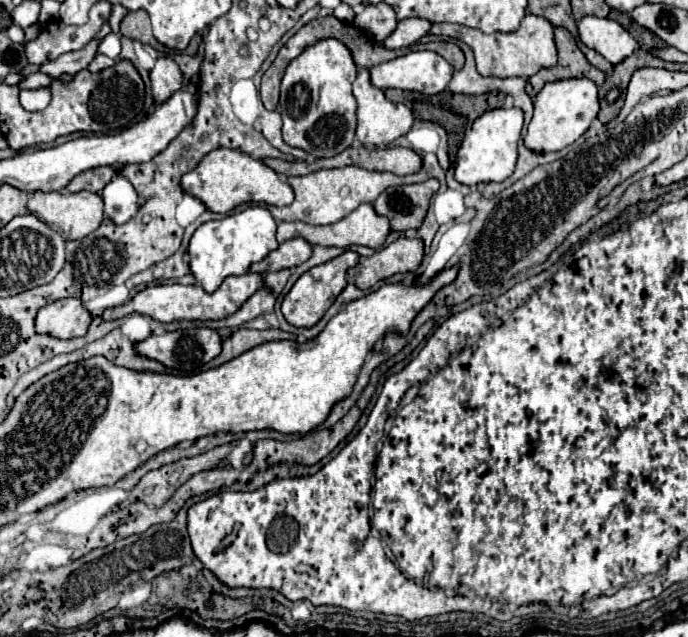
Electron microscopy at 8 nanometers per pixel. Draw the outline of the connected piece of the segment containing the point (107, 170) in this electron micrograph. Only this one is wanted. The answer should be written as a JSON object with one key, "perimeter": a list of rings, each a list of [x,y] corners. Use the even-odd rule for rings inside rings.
{"perimeter":[[[98,167],[98,169],[84,171],[68,183],[68,191],[72,191],[72,193],[94,191],[94,193],[98,193],[112,181],[114,175],[116,175],[116,169],[112,169],[112,167]]]}

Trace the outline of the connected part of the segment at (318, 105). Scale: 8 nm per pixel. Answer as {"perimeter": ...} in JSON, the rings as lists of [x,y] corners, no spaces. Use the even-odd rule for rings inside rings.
{"perimeter":[[[322,39],[316,45],[308,47],[300,57],[292,59],[286,67],[282,79],[282,93],[278,113],[282,115],[284,127],[282,135],[290,147],[304,149],[316,157],[334,157],[348,149],[356,133],[356,99],[352,95],[352,83],[356,79],[356,63],[350,55],[350,49],[338,39]]]}

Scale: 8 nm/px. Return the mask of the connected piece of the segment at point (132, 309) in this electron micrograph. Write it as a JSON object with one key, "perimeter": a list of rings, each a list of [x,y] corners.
{"perimeter":[[[244,273],[238,277],[226,277],[224,283],[218,287],[218,291],[214,293],[206,293],[200,285],[154,285],[154,287],[146,287],[144,291],[136,293],[128,303],[120,305],[120,307],[112,307],[104,311],[104,319],[112,321],[112,319],[120,319],[132,313],[140,313],[140,315],[148,315],[160,323],[172,323],[172,321],[194,321],[194,319],[226,319],[228,315],[232,315],[234,311],[238,311],[238,307],[242,307],[242,303],[246,303],[246,299],[250,299],[250,295],[254,295],[254,291],[262,289],[262,275],[258,273]]]}

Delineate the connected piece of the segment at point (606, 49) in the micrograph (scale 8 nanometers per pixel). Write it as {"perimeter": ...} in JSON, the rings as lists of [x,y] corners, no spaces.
{"perimeter":[[[584,17],[578,23],[578,33],[586,47],[598,51],[612,65],[620,63],[638,49],[636,39],[612,19]]]}

